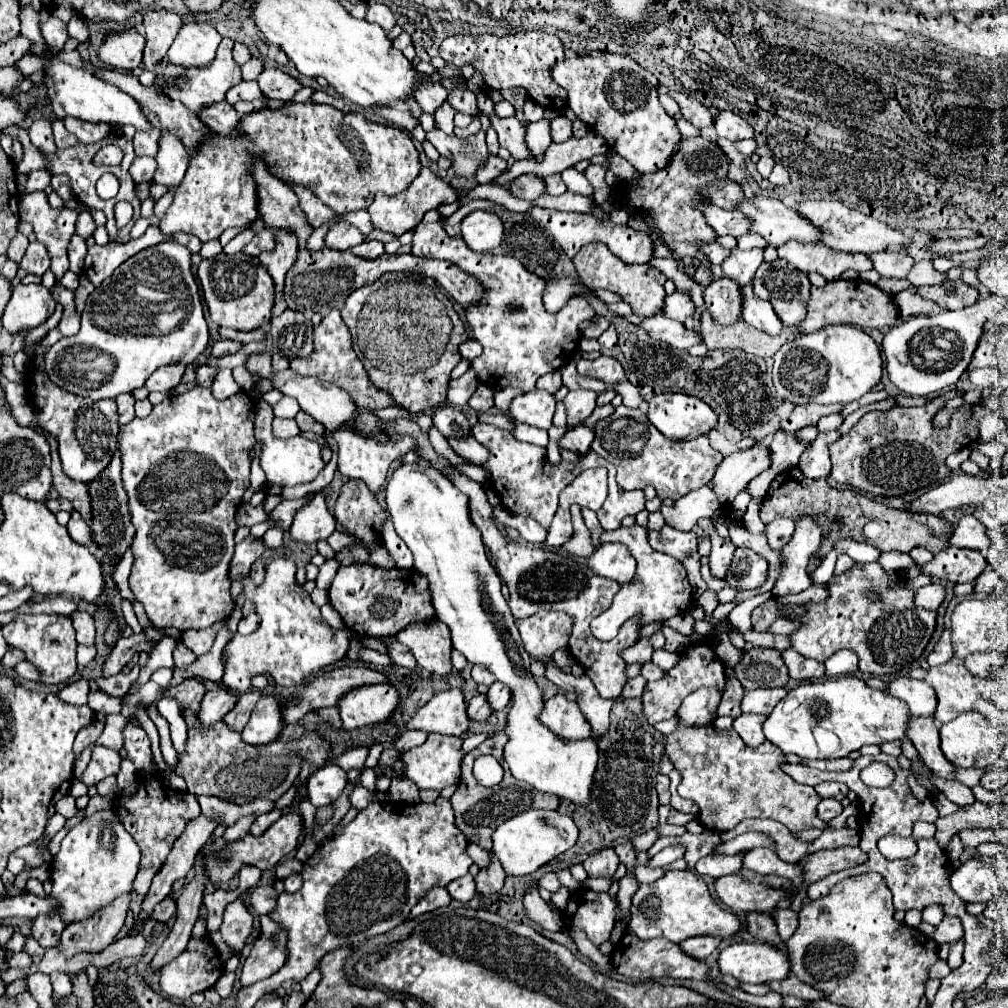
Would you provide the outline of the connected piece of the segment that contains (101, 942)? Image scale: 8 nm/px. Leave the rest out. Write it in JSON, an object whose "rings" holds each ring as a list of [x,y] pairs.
{"rings":[[[131,896],[117,898],[111,906],[107,906],[107,910],[103,910],[103,914],[99,914],[99,918],[95,920],[91,918],[91,922],[77,922],[65,926],[57,950],[65,958],[73,958],[75,954],[81,952],[89,952],[89,954],[103,952],[109,944],[115,942],[117,934],[125,924],[129,900]]]}

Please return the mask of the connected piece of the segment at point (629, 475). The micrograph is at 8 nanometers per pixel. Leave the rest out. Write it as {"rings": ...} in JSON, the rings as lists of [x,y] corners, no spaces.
{"rings":[[[623,404],[617,406],[611,416],[595,424],[591,450],[607,458],[617,468],[617,484],[623,490],[645,488],[651,484],[661,500],[677,500],[691,490],[707,486],[723,458],[709,446],[709,438],[705,434],[695,440],[669,440],[647,420],[641,410],[633,410]]]}

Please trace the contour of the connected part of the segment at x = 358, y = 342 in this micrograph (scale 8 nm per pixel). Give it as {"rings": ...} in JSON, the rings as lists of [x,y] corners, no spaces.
{"rings":[[[389,272],[383,274],[375,284],[367,284],[357,288],[345,300],[341,310],[343,322],[347,324],[355,352],[359,354],[363,366],[369,370],[371,382],[375,386],[393,394],[395,402],[409,412],[415,414],[431,414],[439,404],[445,404],[447,384],[451,380],[451,370],[459,364],[459,344],[465,342],[469,336],[463,328],[459,314],[453,308],[453,302],[445,296],[445,292],[431,280],[421,278],[417,274],[403,274],[403,272]]]}

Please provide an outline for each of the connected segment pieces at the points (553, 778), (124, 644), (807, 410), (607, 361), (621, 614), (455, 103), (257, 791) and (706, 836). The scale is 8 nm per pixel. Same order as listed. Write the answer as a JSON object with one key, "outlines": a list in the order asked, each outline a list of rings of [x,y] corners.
{"outlines":[[[[417,464],[399,466],[389,478],[385,492],[389,518],[413,552],[415,570],[429,580],[431,602],[437,618],[451,628],[453,646],[471,664],[487,668],[499,682],[511,688],[511,710],[505,728],[509,742],[503,748],[511,774],[541,792],[587,806],[597,772],[599,746],[593,738],[563,740],[539,720],[543,692],[529,670],[531,658],[523,648],[513,614],[501,594],[501,578],[485,554],[479,530],[467,518],[467,498],[437,468],[423,470]]],[[[137,632],[137,634],[131,634],[129,638],[119,638],[111,656],[105,660],[103,664],[103,676],[113,676],[113,674],[119,674],[121,668],[139,652],[139,650],[145,650],[145,652],[151,652],[155,646],[155,642],[151,638],[147,638],[143,632]]],[[[803,404],[803,406],[795,406],[795,410],[791,412],[791,416],[787,420],[781,420],[781,430],[785,432],[797,432],[809,424],[817,424],[817,420],[821,416],[833,414],[833,412],[841,412],[843,406],[819,406],[819,404]]],[[[599,356],[597,360],[579,360],[577,372],[583,376],[603,380],[607,384],[607,388],[613,388],[615,384],[621,384],[627,380],[627,374],[625,374],[621,362],[615,358],[607,358],[607,356]]],[[[633,524],[631,528],[617,528],[613,532],[605,532],[601,536],[601,542],[621,542],[625,544],[633,558],[637,560],[637,574],[631,582],[623,584],[621,590],[615,594],[613,604],[609,610],[605,610],[603,614],[599,614],[593,622],[591,622],[591,632],[595,638],[599,640],[611,640],[619,626],[629,620],[629,618],[639,618],[641,626],[651,624],[651,622],[663,622],[671,616],[683,614],[685,610],[689,610],[693,606],[693,588],[687,580],[687,572],[683,568],[683,564],[679,564],[675,558],[657,552],[649,546],[649,528],[643,528],[639,524]]],[[[457,88],[455,92],[449,94],[447,102],[461,114],[468,114],[473,119],[479,119],[480,112],[477,107],[476,94],[473,94],[469,88]]],[[[187,714],[185,722],[189,726],[187,754],[179,756],[177,774],[185,778],[187,790],[195,796],[211,794],[221,800],[231,800],[235,804],[245,804],[249,800],[253,802],[255,798],[267,798],[275,802],[293,786],[301,770],[301,758],[305,758],[313,768],[323,766],[327,760],[327,742],[317,734],[307,734],[301,740],[293,742],[273,740],[265,746],[249,746],[243,742],[239,732],[229,730],[223,722],[217,722],[215,726],[211,726],[211,730],[199,730],[191,714]]],[[[707,830],[707,832],[703,832],[701,836],[695,836],[695,834],[689,834],[689,832],[685,832],[683,836],[673,836],[673,838],[659,838],[649,850],[647,850],[647,854],[649,856],[655,856],[657,852],[661,852],[663,848],[667,848],[667,846],[683,846],[685,848],[685,861],[690,869],[695,869],[695,862],[699,860],[699,858],[703,858],[705,854],[709,854],[711,850],[713,850],[713,846],[715,844],[719,844],[721,842],[721,838],[719,838],[719,834],[717,832],[711,832],[711,830]]]]}

